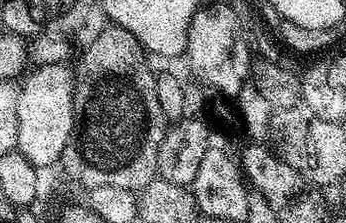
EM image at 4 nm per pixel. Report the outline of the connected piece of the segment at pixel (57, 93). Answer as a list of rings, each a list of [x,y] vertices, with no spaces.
[[[66,64],[34,66],[21,79],[16,113],[20,124],[17,150],[39,168],[61,163],[74,127],[74,70]]]

